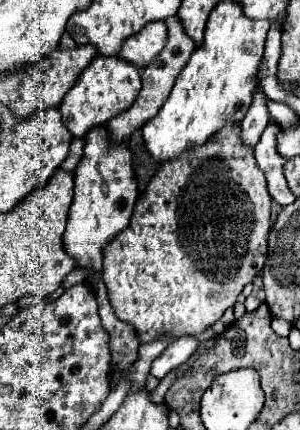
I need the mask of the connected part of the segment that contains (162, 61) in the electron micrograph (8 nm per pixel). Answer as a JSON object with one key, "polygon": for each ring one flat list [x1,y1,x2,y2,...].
{"polygon":[[177,16,169,18,169,22,165,22,165,26,169,26,169,44,165,44,165,50,161,50,161,54,157,58,153,58,153,62,149,62,149,66,141,68,143,88,141,88,141,94,137,94,137,102,133,102,133,106,129,110,125,110,125,114,119,114,117,118,113,118,113,122,107,122,111,136,117,140,127,140,137,126,143,126,147,120,151,120,157,114,157,110,163,106,165,98,171,92,177,74,181,72,181,68,189,60,191,52,195,50,195,42,185,34]]}

